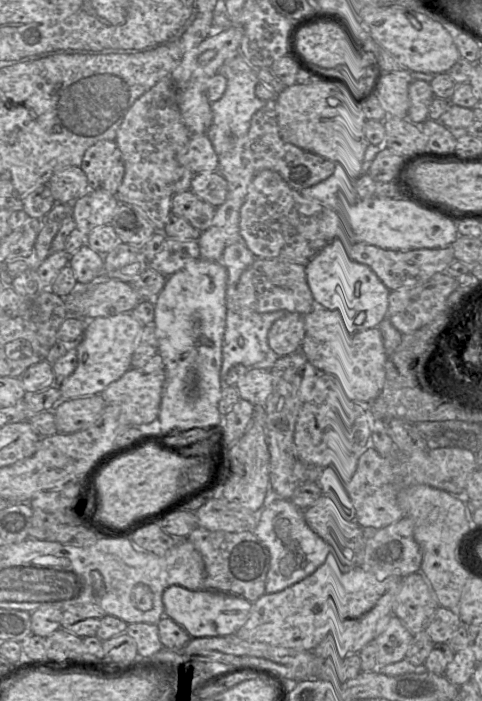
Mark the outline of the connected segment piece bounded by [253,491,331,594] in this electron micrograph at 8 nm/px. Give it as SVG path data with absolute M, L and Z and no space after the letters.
M270 491L270 498L266 498L264 507L258 513L258 523L253 532L271 555L270 569L265 582L265 594L280 592L311 575L325 562L327 555L331 552L330 545L308 526L303 511L291 500L279 498Z

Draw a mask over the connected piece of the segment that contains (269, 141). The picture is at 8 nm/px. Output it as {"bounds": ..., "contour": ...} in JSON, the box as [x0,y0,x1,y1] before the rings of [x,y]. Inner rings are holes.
{"bounds":[243,99,336,191],"contour":[[[275,99],[266,102],[251,118],[243,147],[243,158],[247,168],[253,168],[256,171],[274,171],[290,188],[296,191],[302,191],[326,180],[333,174],[336,166],[335,162],[303,150],[282,139],[277,124]]]}

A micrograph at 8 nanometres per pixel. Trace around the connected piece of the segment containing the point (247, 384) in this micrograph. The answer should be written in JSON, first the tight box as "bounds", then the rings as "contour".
{"bounds":[237,366,274,407],"contour":[[[254,366],[237,381],[240,398],[255,407],[263,407],[274,386],[274,378],[268,367]]]}

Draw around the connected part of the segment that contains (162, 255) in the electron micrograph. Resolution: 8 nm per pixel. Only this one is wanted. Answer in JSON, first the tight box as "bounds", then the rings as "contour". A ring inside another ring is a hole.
{"bounds":[148,237,200,277],"contour":[[[166,237],[161,250],[148,263],[150,268],[168,277],[198,259],[200,259],[200,247],[197,240]]]}

